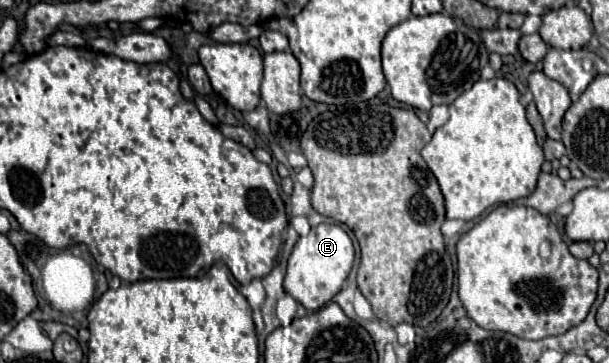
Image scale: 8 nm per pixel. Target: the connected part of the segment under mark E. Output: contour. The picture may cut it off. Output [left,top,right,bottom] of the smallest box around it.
[283,223,355,311]

